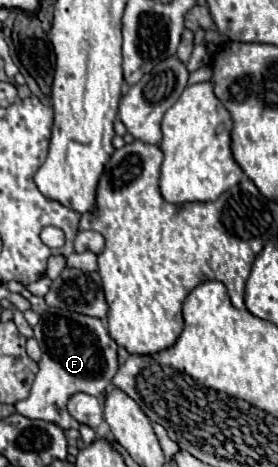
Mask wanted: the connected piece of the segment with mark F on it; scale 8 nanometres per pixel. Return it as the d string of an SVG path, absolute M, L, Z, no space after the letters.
M50 308L40 318L40 324L34 326L34 338L42 350L42 360L38 364L40 370L30 396L16 404L16 412L32 420L54 422L60 428L78 428L80 424L70 418L66 402L76 392L100 396L112 384L118 370L118 346L110 338L102 320L60 308Z

